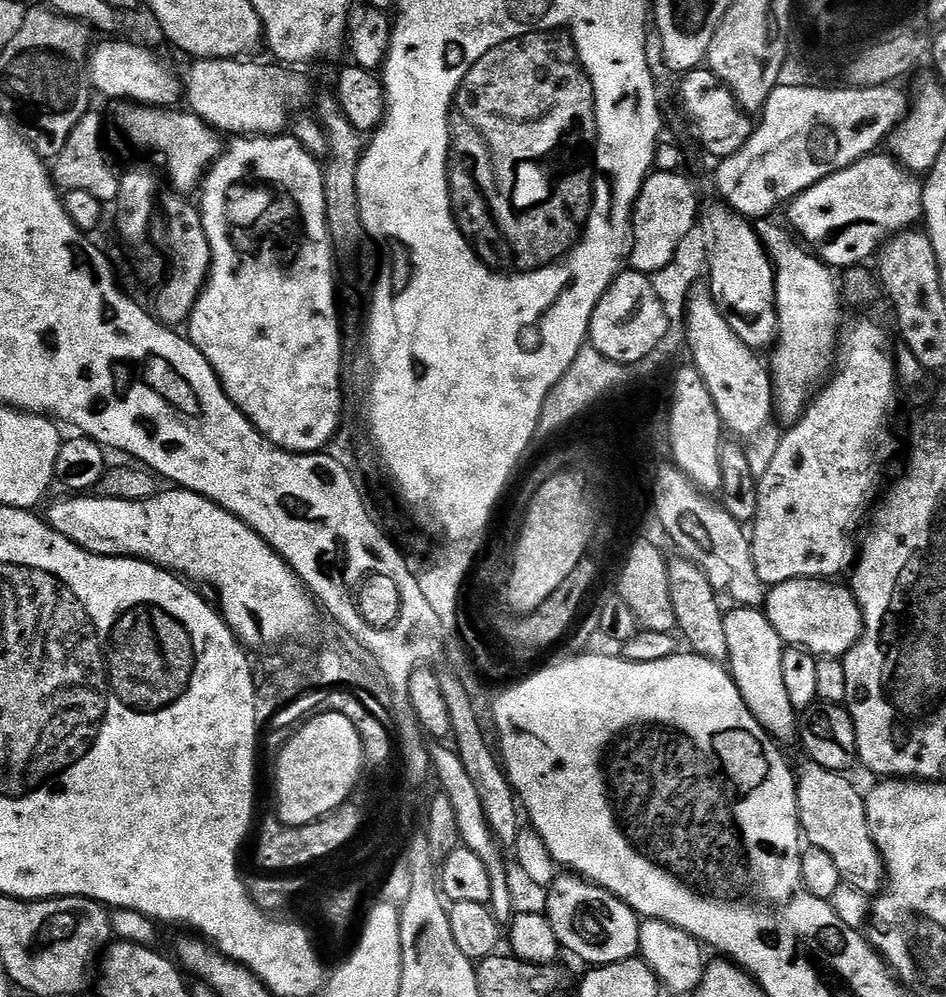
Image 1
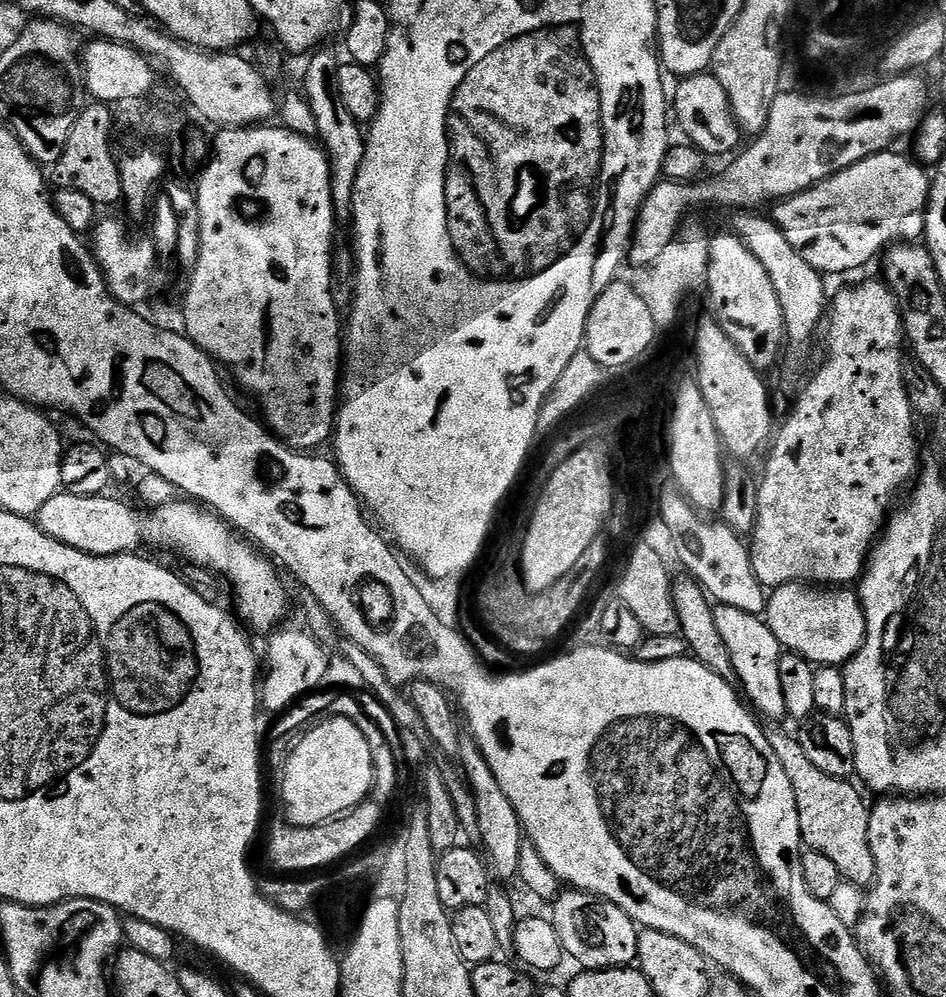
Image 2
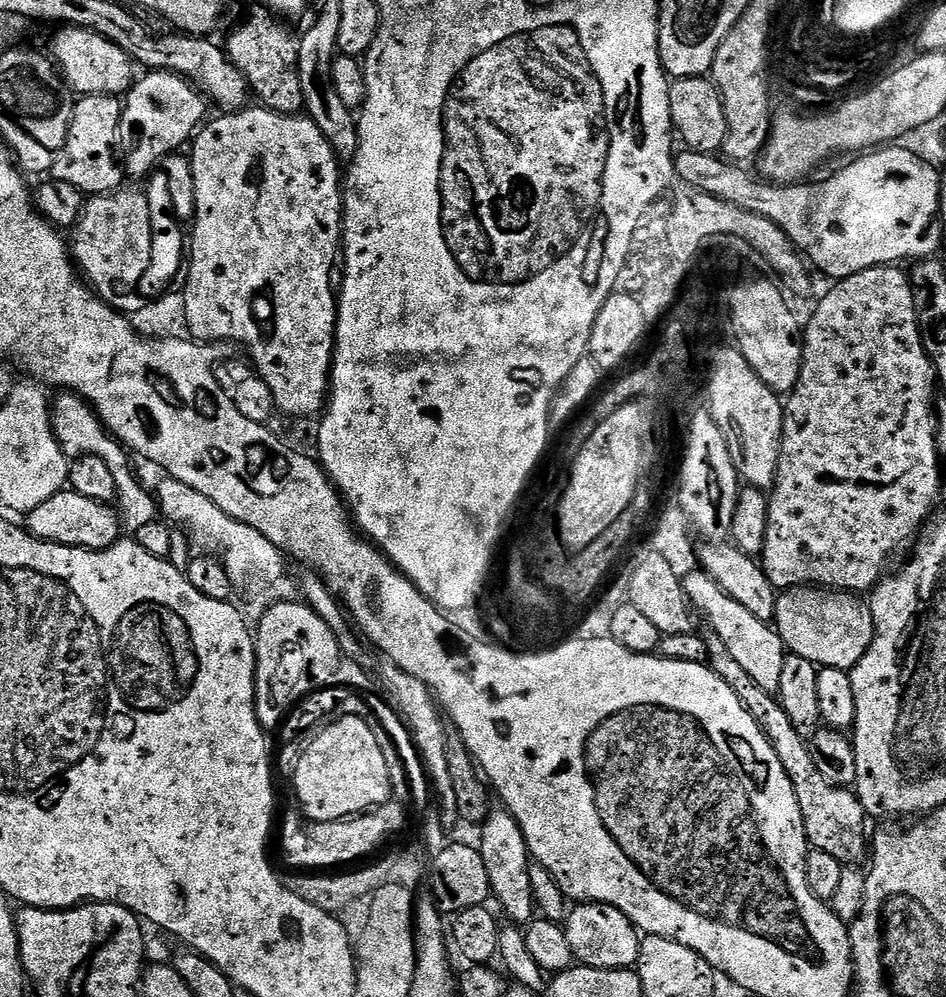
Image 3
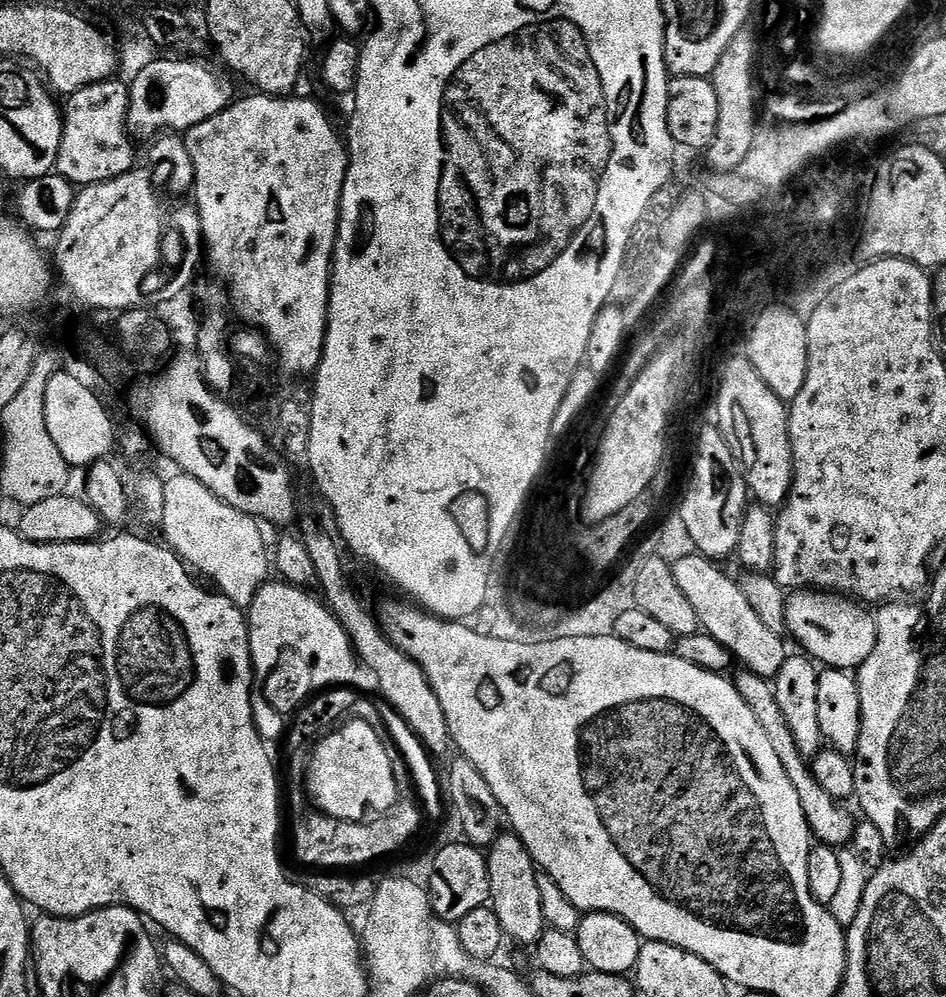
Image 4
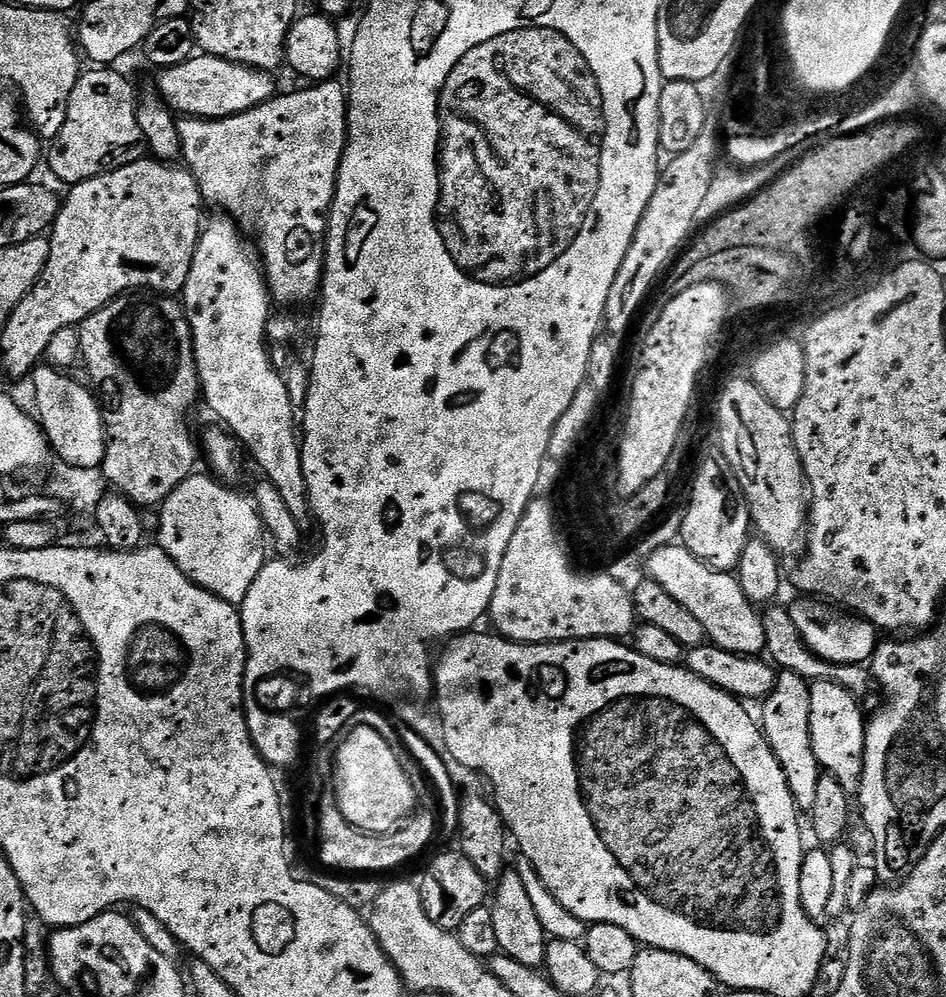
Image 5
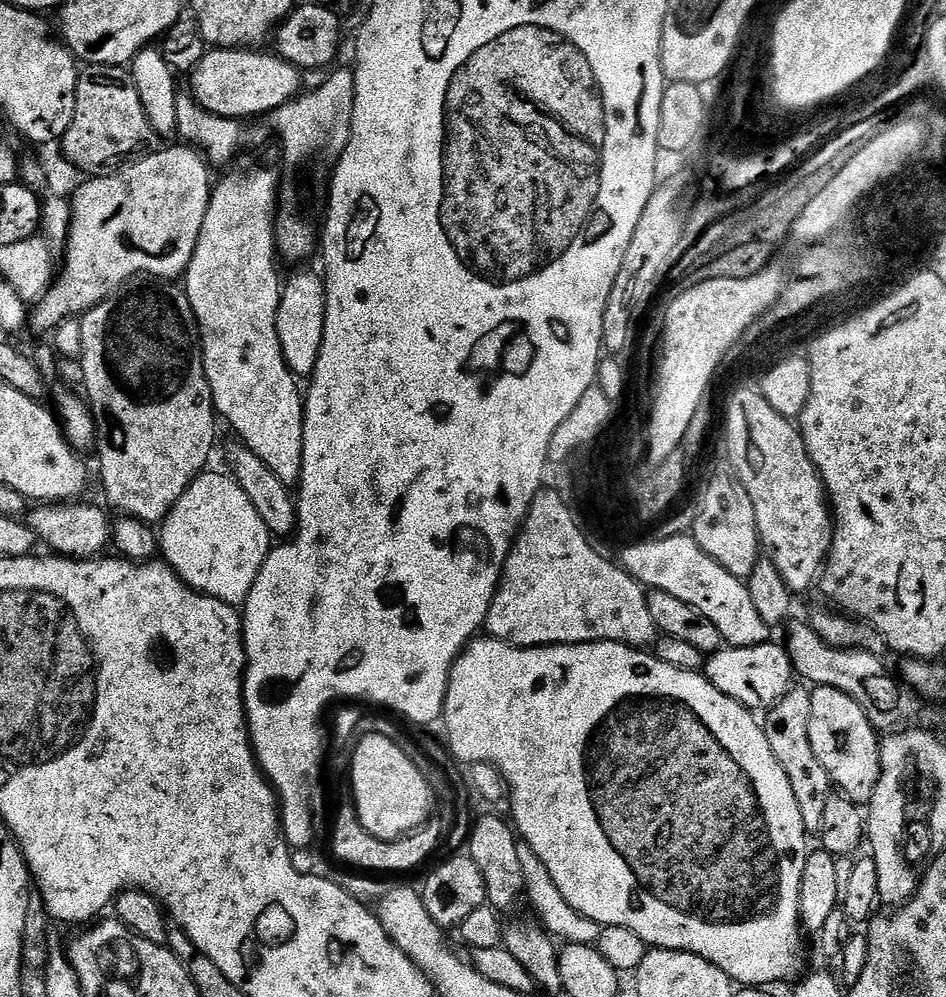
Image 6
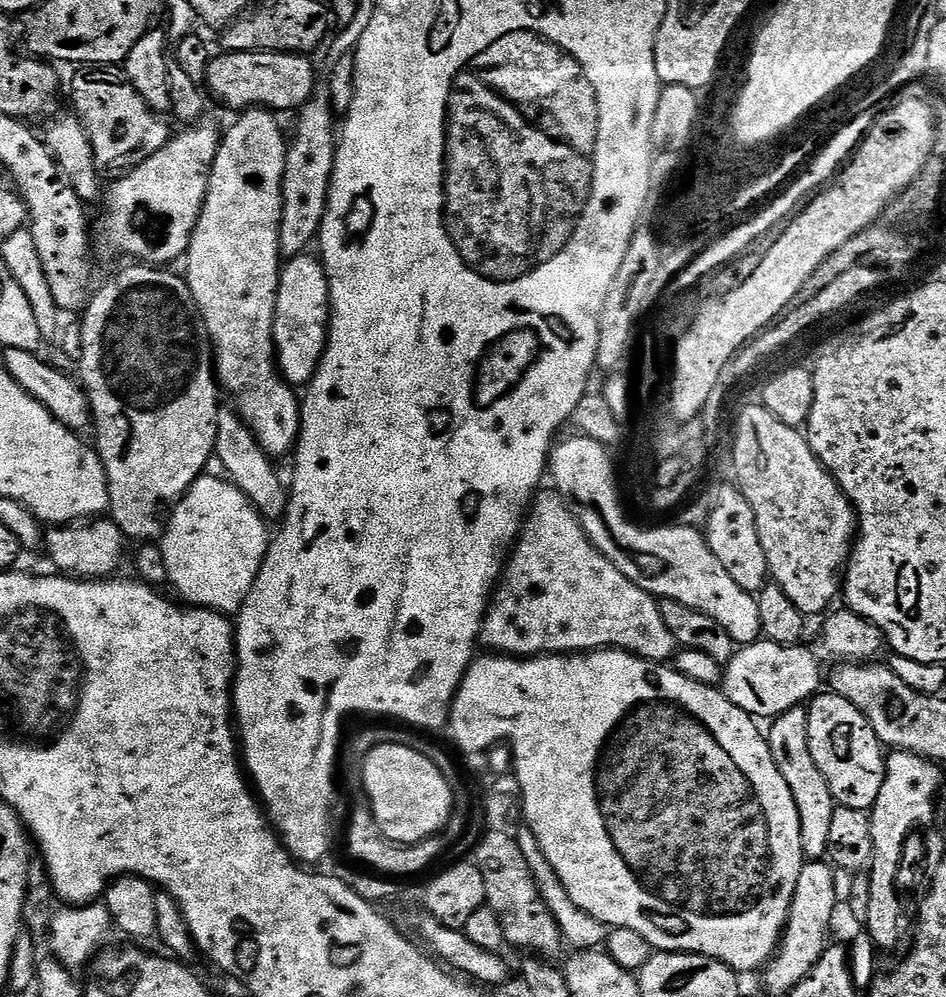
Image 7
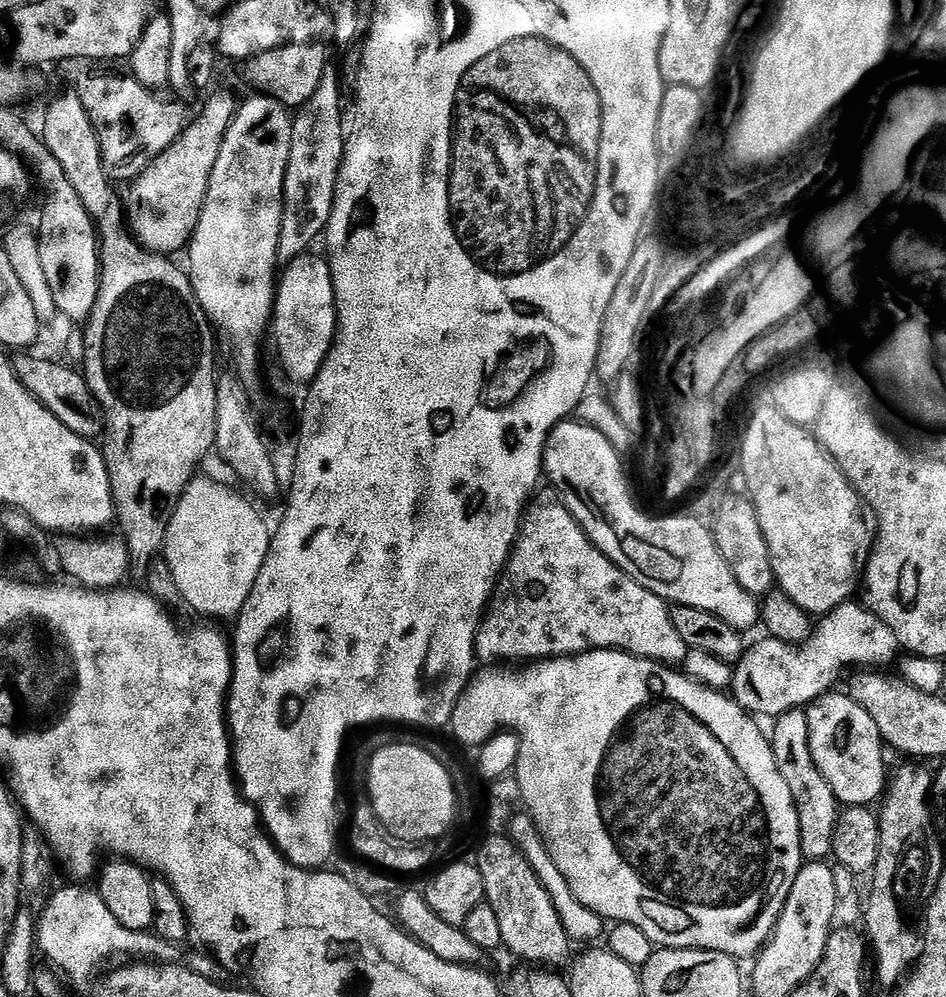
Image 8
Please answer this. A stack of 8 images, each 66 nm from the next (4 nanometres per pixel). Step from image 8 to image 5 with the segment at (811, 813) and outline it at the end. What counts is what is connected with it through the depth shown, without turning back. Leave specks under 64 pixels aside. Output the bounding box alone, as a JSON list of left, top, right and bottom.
[762,671,822,810]

